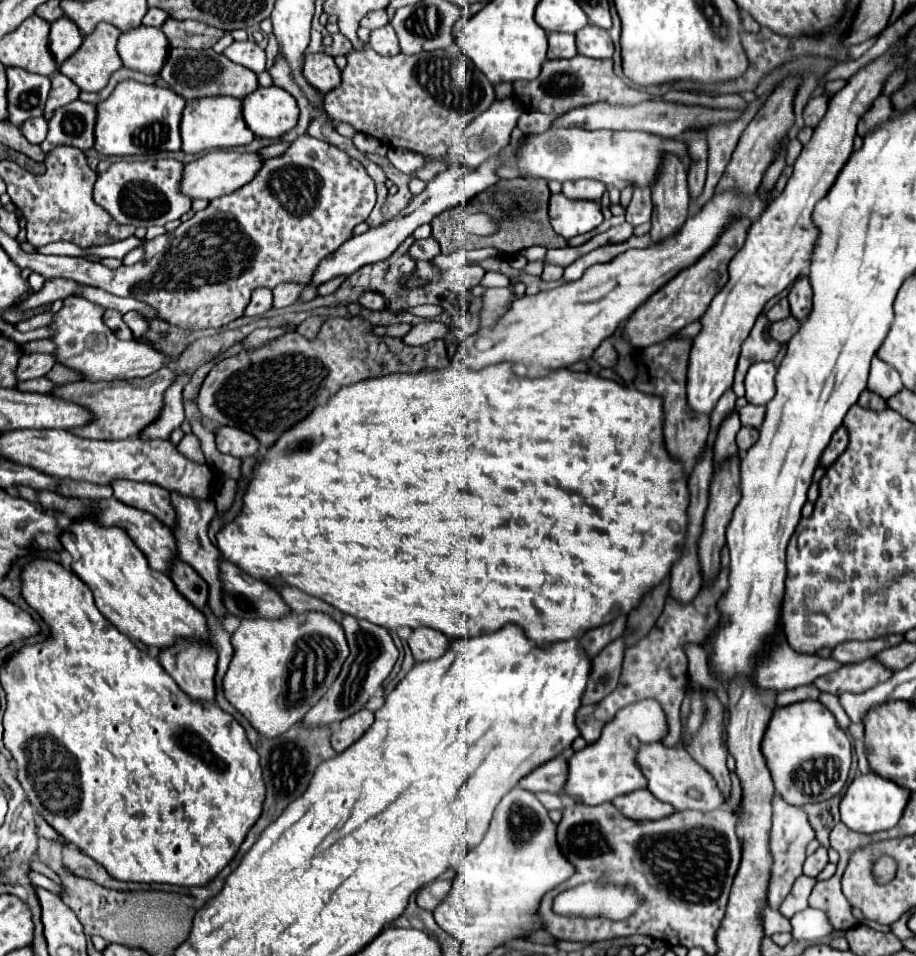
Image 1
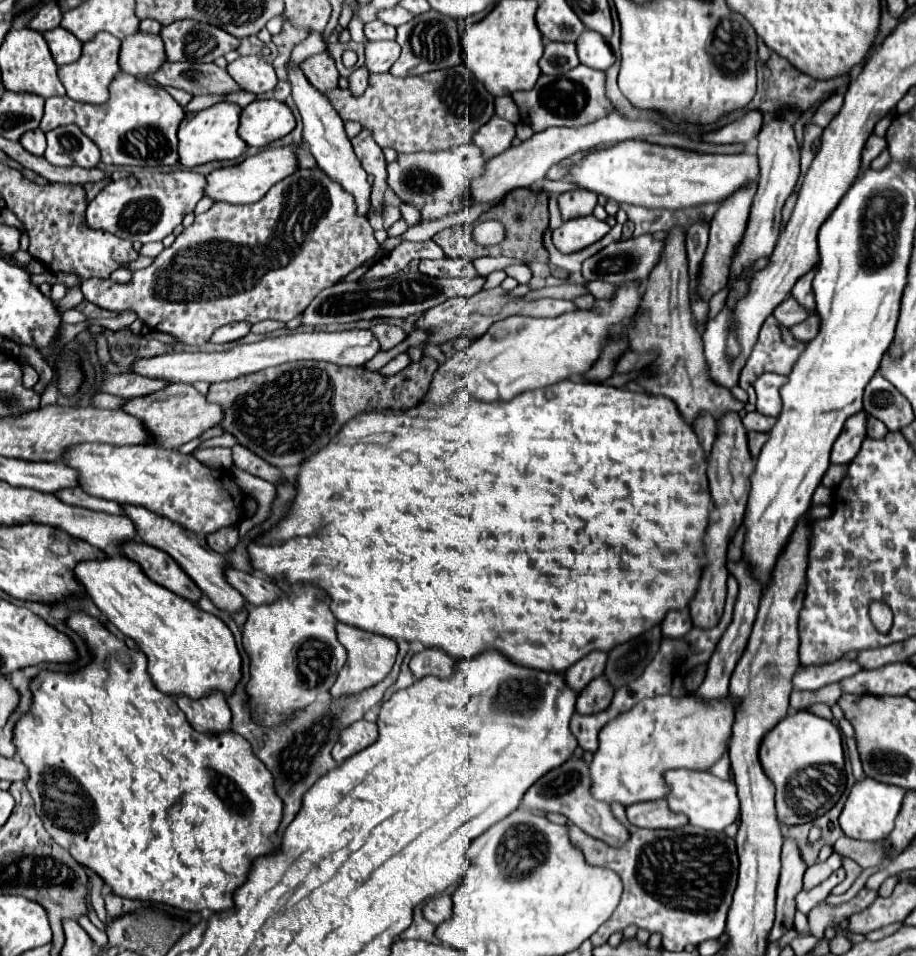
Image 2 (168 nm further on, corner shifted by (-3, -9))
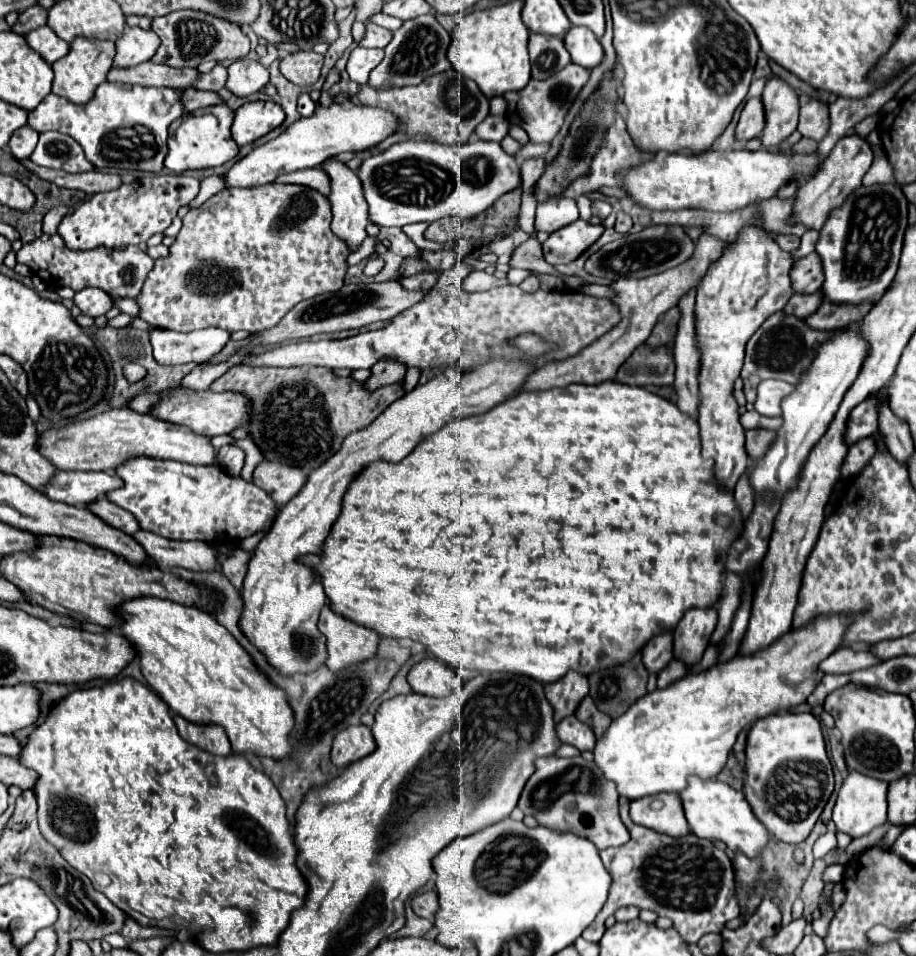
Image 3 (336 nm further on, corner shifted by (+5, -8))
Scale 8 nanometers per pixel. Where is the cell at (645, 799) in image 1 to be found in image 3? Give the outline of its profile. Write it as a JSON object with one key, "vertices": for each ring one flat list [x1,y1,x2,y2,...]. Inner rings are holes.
{"vertices":[[653,794,631,802,631,820,639,826,653,828,669,836,685,836,689,832,679,794]]}

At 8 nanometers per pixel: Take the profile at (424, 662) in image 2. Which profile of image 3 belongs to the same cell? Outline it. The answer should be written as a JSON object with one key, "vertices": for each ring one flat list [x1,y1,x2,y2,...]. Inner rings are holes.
{"vertices":[[423,658,417,662,409,674,407,680,413,688,413,692,427,694,427,696,449,696,455,682,461,682,453,668,441,664,435,658]]}

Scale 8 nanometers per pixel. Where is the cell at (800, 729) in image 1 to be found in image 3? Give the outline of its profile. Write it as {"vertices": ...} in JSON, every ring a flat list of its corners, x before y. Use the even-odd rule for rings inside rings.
{"vertices":[[771,714,767,718,761,718,753,724,747,736,747,762,745,762,745,784,743,792,745,798,749,800,753,814,765,824,765,828,779,840,789,842,789,844,799,844,803,842,811,828,815,826,819,814,823,812,831,792,833,792,833,768,831,760,825,750,825,740,823,740,823,730,819,718,813,714]]}

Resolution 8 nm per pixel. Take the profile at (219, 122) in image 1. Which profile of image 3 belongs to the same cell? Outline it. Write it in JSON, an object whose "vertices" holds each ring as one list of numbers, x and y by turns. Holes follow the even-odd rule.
{"vertices":[[213,104,211,108,199,108,199,112,185,112,169,128,169,154,165,166,181,174,185,170,213,168,239,154,239,146,231,138,233,110,227,104]]}

